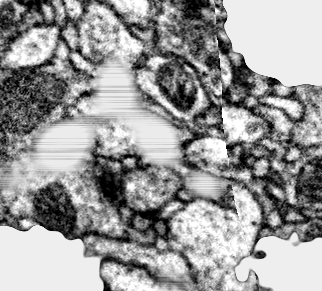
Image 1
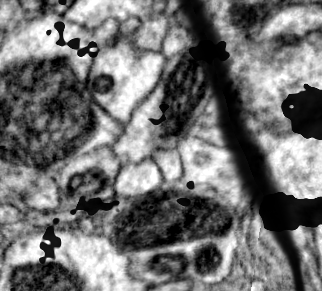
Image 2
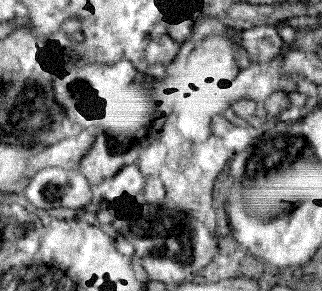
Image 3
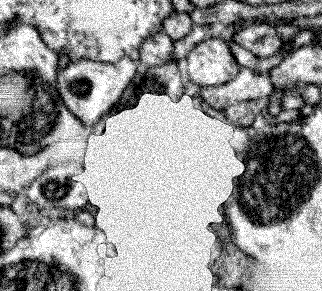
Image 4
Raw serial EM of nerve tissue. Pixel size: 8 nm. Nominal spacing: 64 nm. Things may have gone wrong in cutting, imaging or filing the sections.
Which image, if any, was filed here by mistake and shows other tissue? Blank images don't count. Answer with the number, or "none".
1

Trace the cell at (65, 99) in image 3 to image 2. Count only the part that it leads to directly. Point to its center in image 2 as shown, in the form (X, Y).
(122, 78)

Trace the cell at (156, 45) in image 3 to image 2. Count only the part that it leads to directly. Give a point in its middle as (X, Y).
(177, 39)

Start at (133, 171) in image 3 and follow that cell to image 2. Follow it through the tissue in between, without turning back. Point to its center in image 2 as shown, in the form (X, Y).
(134, 180)

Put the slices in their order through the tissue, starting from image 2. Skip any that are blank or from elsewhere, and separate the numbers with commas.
2, 4, 3

